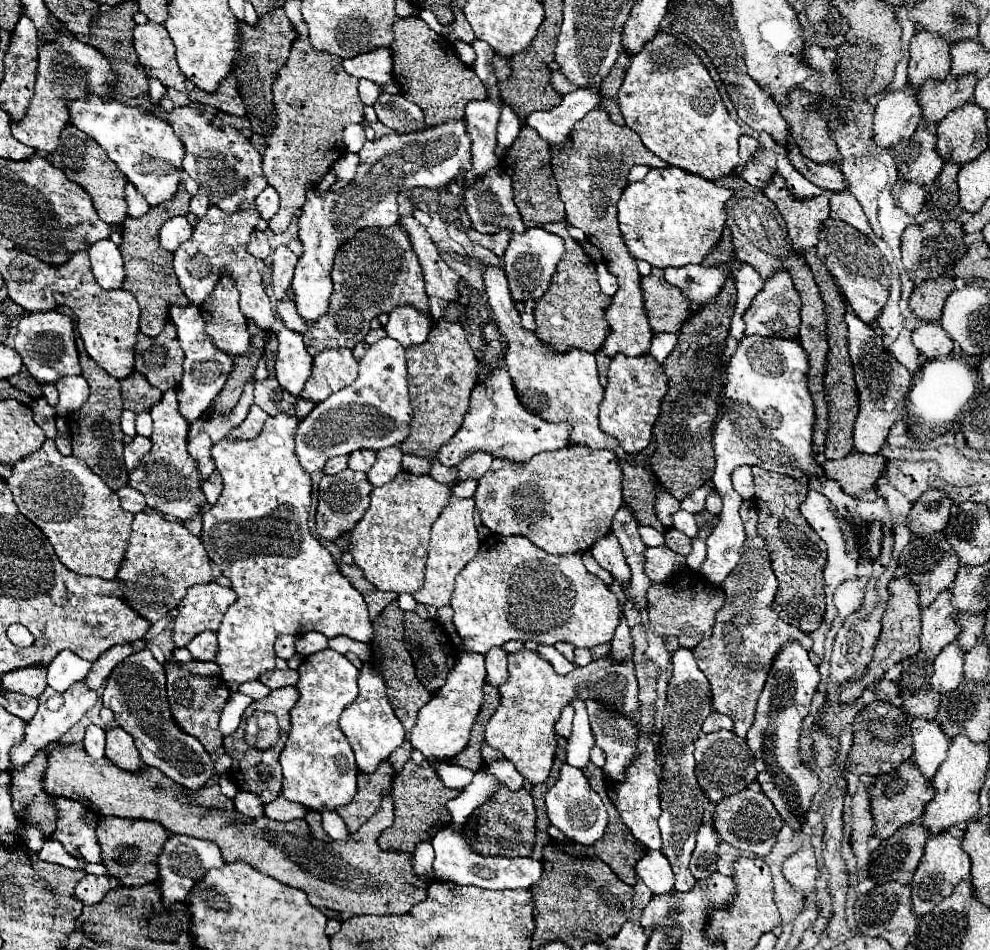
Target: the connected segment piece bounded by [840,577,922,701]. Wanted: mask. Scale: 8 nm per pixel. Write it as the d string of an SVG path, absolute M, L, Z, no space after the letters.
M902 577L902 579L890 581L890 593L892 593L892 597L890 597L886 613L882 617L882 633L878 637L878 643L874 649L874 659L868 667L866 679L862 679L862 683L850 683L850 687L842 687L842 691L840 691L842 701L856 699L864 691L866 685L870 685L872 681L882 677L894 663L900 663L902 659L912 657L920 651L920 623L922 623L920 613L922 613L922 609L920 609L918 587L908 577Z

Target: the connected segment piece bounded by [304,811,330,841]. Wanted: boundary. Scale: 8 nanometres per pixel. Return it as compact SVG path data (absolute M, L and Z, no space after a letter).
M316 811L308 813L304 819L306 819L306 823L308 823L308 827L310 827L310 835L314 835L314 839L320 839L320 841L330 839L330 837L324 833L324 829L322 829L322 817L320 817Z

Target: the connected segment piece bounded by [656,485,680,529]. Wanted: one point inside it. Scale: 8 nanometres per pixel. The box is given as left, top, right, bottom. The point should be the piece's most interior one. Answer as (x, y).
(666, 507)

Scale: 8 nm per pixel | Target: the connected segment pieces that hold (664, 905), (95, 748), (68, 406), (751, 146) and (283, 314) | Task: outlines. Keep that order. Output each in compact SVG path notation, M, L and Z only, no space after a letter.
M668 893L662 897L652 897L650 905L642 913L642 925L646 929L658 927L658 923L662 923L662 919L666 919L666 911L670 911L670 907L674 907L674 895Z
M90 725L86 729L84 735L84 749L88 755L92 755L94 759L102 759L104 757L104 743L106 743L106 733L102 727Z
M81 375L63 377L59 379L55 385L59 393L56 413L58 413L60 417L66 417L68 413L80 409L80 405L82 405L82 403L88 399L88 395L90 395L90 387Z
M742 135L742 137L740 137L740 159L742 159L742 163L738 165L736 175L740 175L742 167L750 161L750 157L754 155L756 149L758 149L758 141L756 141L754 137L750 137L750 135Z
M292 287L286 289L286 299L282 299L282 301L276 303L276 311L278 311L278 317L282 319L282 323L284 323L288 329L298 331L298 311L296 311Z

